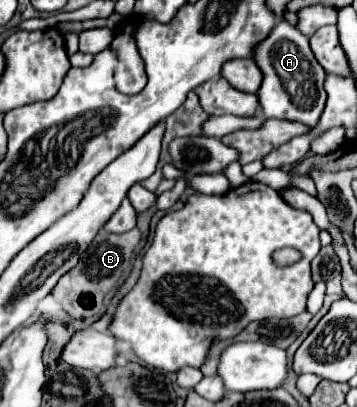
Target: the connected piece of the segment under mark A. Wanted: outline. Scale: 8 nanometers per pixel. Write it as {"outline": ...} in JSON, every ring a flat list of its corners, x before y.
{"outline":[[279,21,275,29,271,29,271,33,261,41,261,45,255,45,253,59,263,73,261,87,257,89,261,113,265,117,299,121,309,127,317,125,327,101,327,93,323,91,323,81,327,73,317,63,309,47,309,39,299,33,297,27,289,25,287,21]]}

